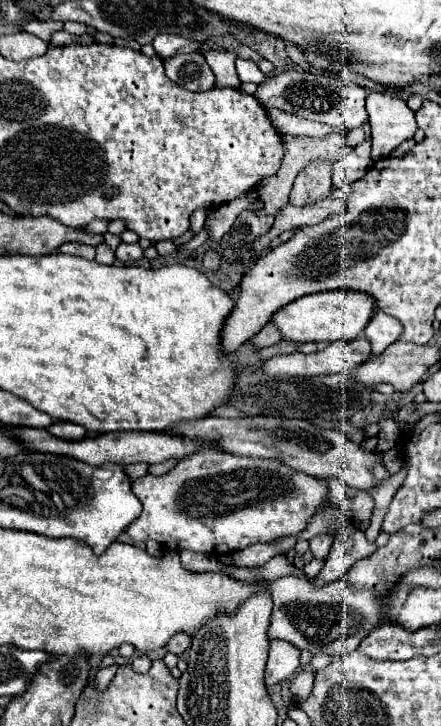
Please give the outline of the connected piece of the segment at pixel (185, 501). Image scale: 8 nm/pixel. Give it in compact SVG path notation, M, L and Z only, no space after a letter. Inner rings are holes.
M221 450L183 458L165 476L147 474L133 482L133 492L143 504L141 516L127 528L135 542L151 538L165 550L191 548L213 556L303 532L311 518L327 506L329 496L325 480L297 472L281 460L235 456Z

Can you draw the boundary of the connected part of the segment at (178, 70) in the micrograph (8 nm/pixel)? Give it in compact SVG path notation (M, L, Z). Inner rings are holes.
M177 54L165 60L165 74L179 86L191 92L209 90L215 86L215 76L203 54Z

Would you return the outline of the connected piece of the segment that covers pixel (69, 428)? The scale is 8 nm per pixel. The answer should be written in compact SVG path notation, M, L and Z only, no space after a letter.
M53 422L51 428L47 428L53 436L63 438L63 440L83 440L85 438L85 428L73 422Z

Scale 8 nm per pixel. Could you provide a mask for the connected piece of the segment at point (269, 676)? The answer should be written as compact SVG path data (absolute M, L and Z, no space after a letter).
M273 640L265 666L265 686L271 688L283 682L297 668L299 668L299 650L283 640Z

